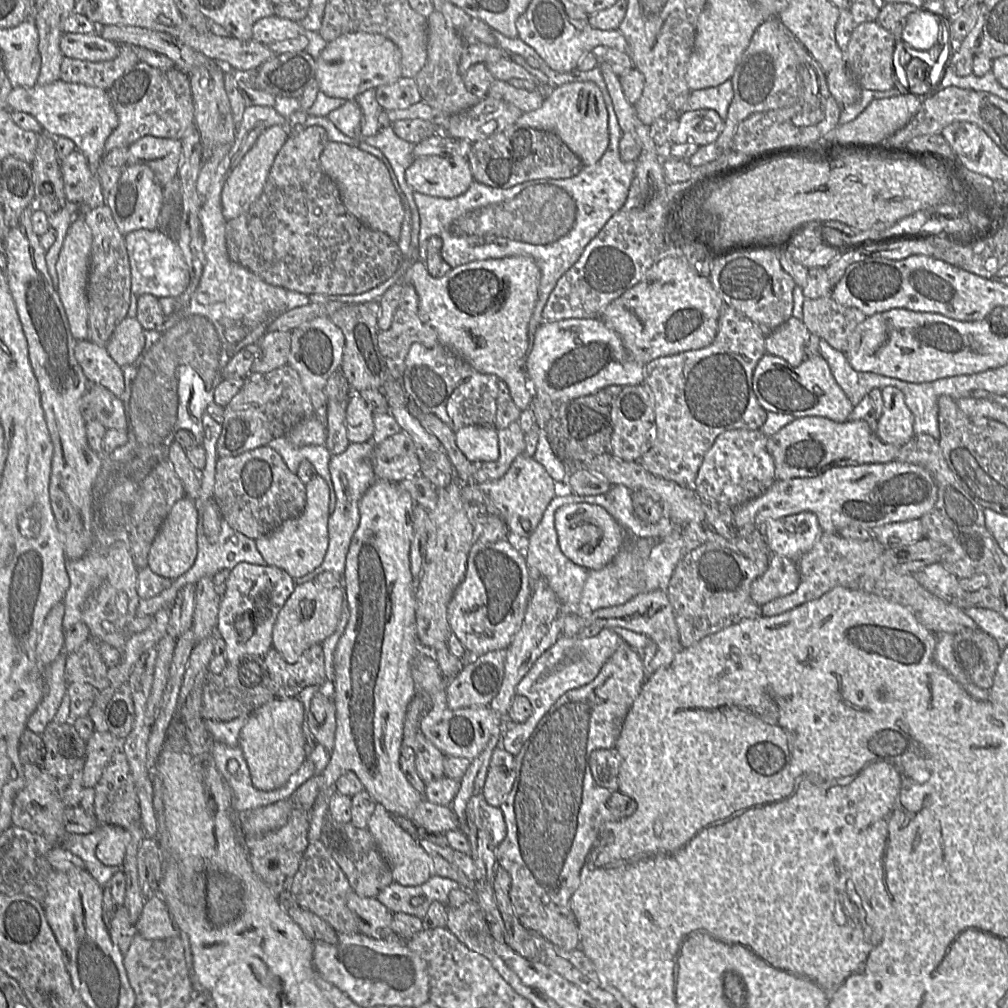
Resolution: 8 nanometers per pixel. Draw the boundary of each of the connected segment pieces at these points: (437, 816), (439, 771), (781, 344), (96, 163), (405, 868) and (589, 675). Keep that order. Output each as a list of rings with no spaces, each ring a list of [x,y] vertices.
[[[427,800],[419,803],[410,819],[426,832],[446,833],[459,828],[459,820],[450,806]]]
[[[420,731],[414,736],[411,748],[415,753],[416,769],[425,783],[446,777],[444,775],[445,754],[428,741]]]
[[[791,317],[766,336],[766,353],[782,358],[792,366],[798,366],[806,359],[804,343],[809,335],[803,321]]]
[[[59,79],[47,85],[36,84],[31,88],[13,87],[7,98],[7,108],[30,114],[42,126],[43,132],[52,137],[62,136],[71,139],[76,150],[87,158],[105,193],[109,192],[119,180],[123,168],[102,163],[105,142],[118,125],[118,118],[107,91]]]
[[[377,803],[367,829],[373,836],[380,853],[390,865],[394,882],[403,886],[418,886],[428,881],[431,876],[436,875],[433,872],[432,859],[420,845],[420,840],[406,832],[395,821],[395,814],[381,803]]]
[[[604,628],[598,635],[591,638],[580,638],[577,635],[561,636],[538,658],[518,684],[516,695],[527,697],[533,711],[531,716],[522,723],[512,723],[505,719],[504,732],[501,735],[499,746],[512,755],[517,755],[540,719],[553,704],[566,692],[592,682],[622,643],[620,636],[610,628]]]

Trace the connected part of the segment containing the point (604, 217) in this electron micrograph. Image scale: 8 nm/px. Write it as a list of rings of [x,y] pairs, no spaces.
[[[601,90],[601,93],[608,112],[609,146],[597,163],[584,166],[577,175],[567,179],[531,180],[507,189],[493,188],[473,181],[465,193],[454,198],[438,198],[414,192],[413,198],[420,216],[418,261],[426,263],[427,245],[433,236],[442,240],[440,256],[452,269],[473,261],[509,256],[527,256],[535,261],[540,269],[540,281],[537,302],[528,326],[528,353],[536,330],[543,322],[543,309],[558,280],[576,263],[589,242],[624,205],[634,177],[635,161],[623,162],[619,154],[622,131],[612,100],[606,90]]]

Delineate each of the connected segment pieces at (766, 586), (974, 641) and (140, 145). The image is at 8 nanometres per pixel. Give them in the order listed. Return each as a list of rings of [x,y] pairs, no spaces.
[[[771,554],[767,570],[751,584],[750,596],[754,602],[762,606],[793,593],[799,583],[796,560]]]
[[[980,628],[962,630],[954,634],[953,655],[974,685],[991,688],[1001,658],[995,639]]]
[[[144,136],[128,147],[126,165],[149,167],[157,182],[164,187],[177,175],[181,157],[180,140]]]

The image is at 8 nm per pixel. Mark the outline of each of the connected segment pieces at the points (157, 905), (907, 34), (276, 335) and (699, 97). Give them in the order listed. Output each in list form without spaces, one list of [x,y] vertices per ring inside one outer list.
[[[161,896],[145,901],[141,917],[135,927],[137,934],[147,940],[175,937],[180,932]]]
[[[924,8],[911,13],[905,21],[901,40],[915,50],[928,50],[937,42],[940,25],[948,17],[939,17]]]
[[[290,331],[266,332],[258,342],[261,354],[254,361],[251,372],[266,373],[288,364],[290,342]]]
[[[727,80],[717,87],[691,91],[688,95],[688,101],[680,113],[712,109],[715,110],[723,120],[726,120],[733,95],[734,91],[731,80]]]

